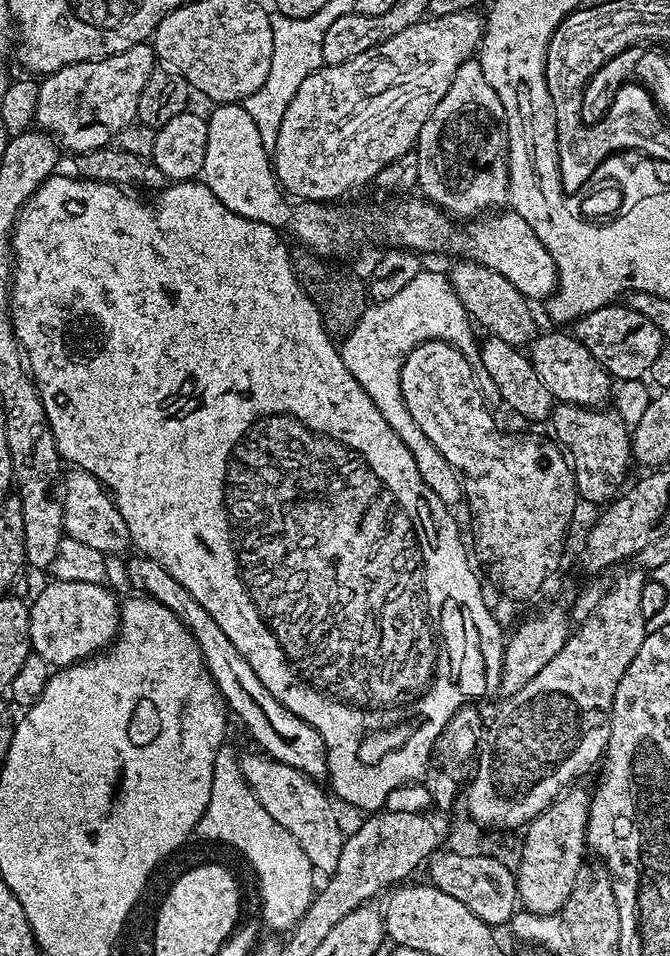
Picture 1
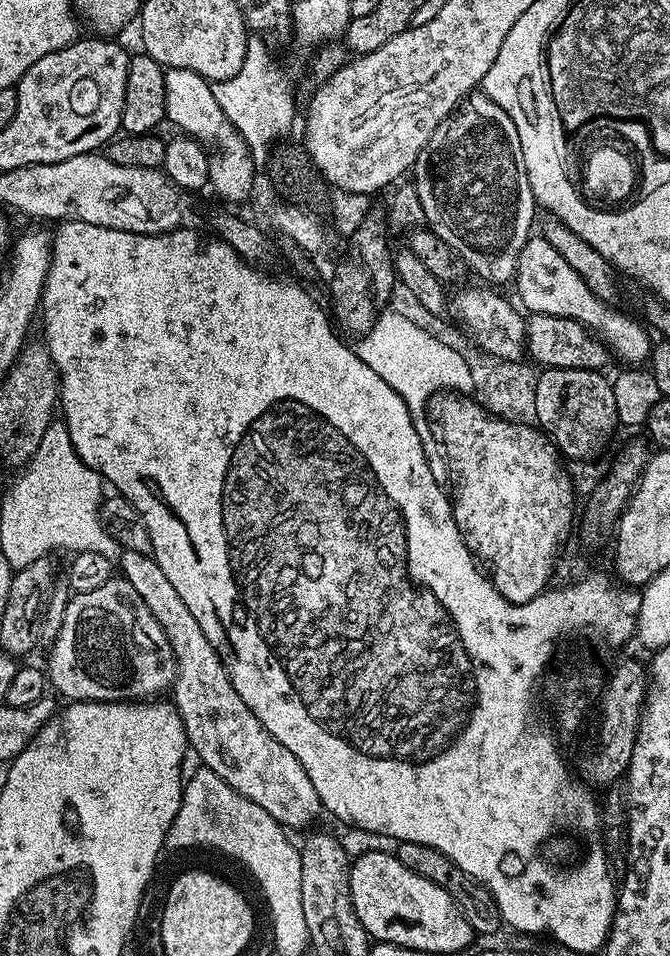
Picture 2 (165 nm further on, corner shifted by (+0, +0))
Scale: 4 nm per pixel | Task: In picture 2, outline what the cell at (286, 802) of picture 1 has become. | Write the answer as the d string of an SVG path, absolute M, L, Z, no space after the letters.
M124 550L120 553L118 568L124 571L122 579L130 582L130 586L138 590L142 602L150 606L150 614L158 618L158 626L166 630L176 659L174 703L184 723L191 751L200 755L199 763L214 770L214 774L235 792L262 806L262 810L285 829L311 829L315 825L312 823L322 816L322 805L314 782L310 782L310 774L306 774L302 762L254 718L250 706L238 698L238 690L234 690L232 678L224 669L224 661L210 638L202 634L202 626L198 626L186 602L182 602L178 590L174 590L166 574L162 574L162 566L158 566L152 555Z

